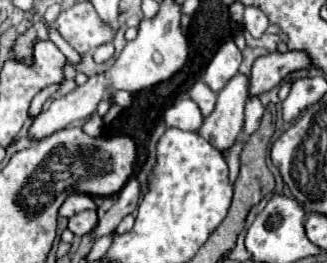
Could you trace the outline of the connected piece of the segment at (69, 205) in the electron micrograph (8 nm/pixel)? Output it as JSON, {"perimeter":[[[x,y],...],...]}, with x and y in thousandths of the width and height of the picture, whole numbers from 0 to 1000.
{"perimeter":[[[217,738],[193,783],[180,791],[180,821],[199,821],[199,829],[217,829],[223,814],[235,806],[254,806],[254,798],[297,798],[297,776],[278,760],[278,745],[266,738]]]}

